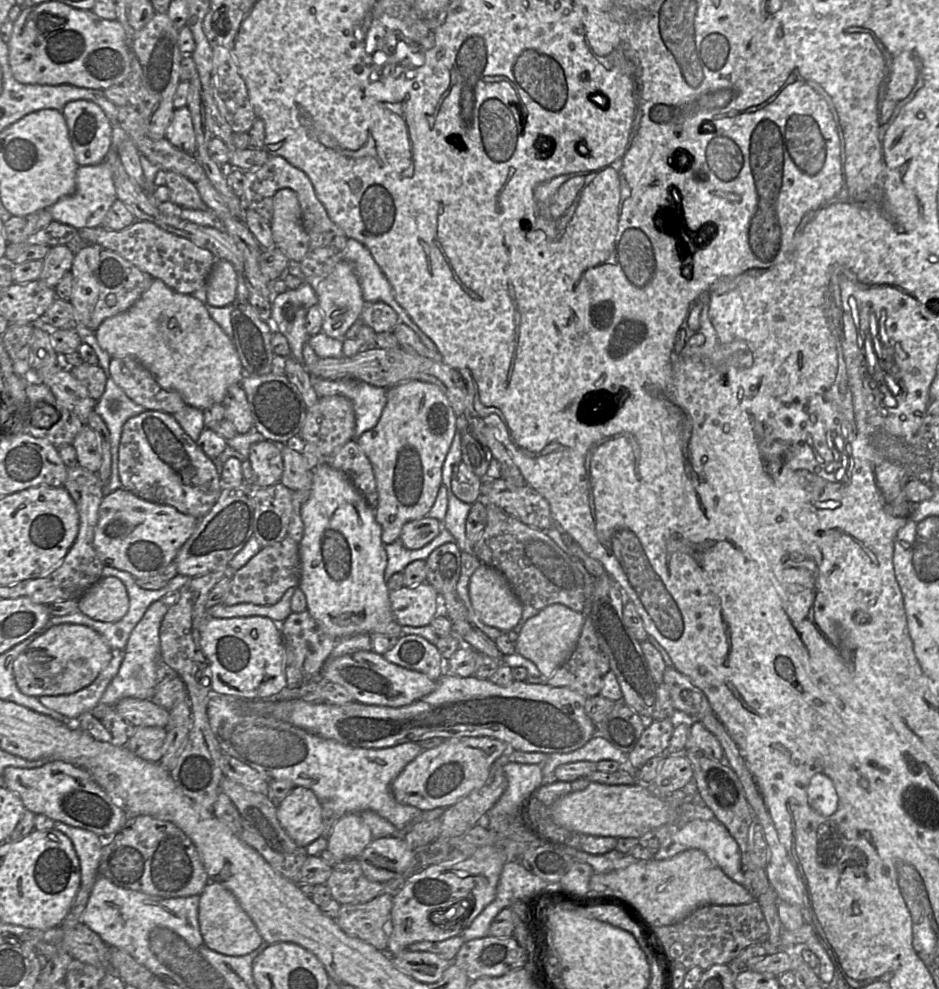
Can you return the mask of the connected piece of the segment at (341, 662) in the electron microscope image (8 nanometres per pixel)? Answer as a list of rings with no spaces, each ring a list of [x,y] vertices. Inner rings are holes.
[[[358,651],[328,660],[320,675],[325,680],[346,688],[354,701],[367,705],[402,707],[430,694],[437,688],[437,682],[429,679],[425,674],[391,663],[374,651]]]

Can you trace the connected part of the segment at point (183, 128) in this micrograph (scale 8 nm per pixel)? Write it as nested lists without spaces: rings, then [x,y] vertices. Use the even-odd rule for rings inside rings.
[[[187,106],[174,110],[164,138],[177,149],[189,155],[195,154],[196,137],[192,117]]]

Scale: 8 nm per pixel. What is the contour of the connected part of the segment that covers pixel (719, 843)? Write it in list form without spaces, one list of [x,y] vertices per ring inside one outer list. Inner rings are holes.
[[[713,818],[710,820],[694,819],[689,821],[660,843],[660,847],[654,854],[653,859],[659,861],[666,860],[689,849],[698,849],[706,853],[731,880],[750,892],[750,881],[745,878],[741,870],[741,855],[738,844],[727,828],[718,820]]]

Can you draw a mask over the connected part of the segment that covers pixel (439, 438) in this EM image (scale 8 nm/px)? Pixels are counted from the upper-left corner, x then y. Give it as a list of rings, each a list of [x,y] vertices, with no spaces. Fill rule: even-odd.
[[[419,380],[387,388],[387,401],[376,426],[355,439],[369,459],[378,489],[376,521],[382,527],[382,541],[392,544],[399,540],[403,526],[428,516],[442,485],[442,467],[456,432],[456,418],[449,400],[434,384]]]

